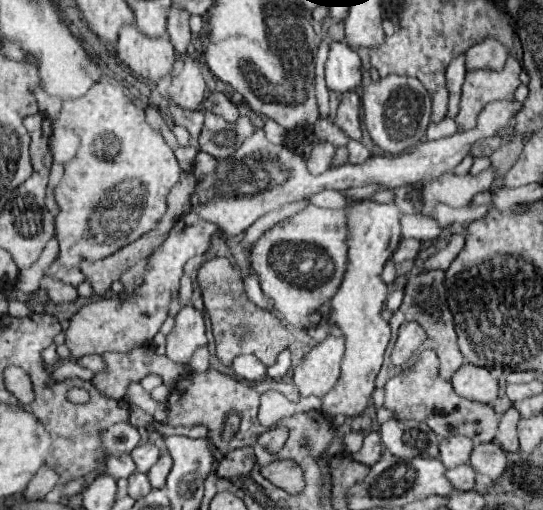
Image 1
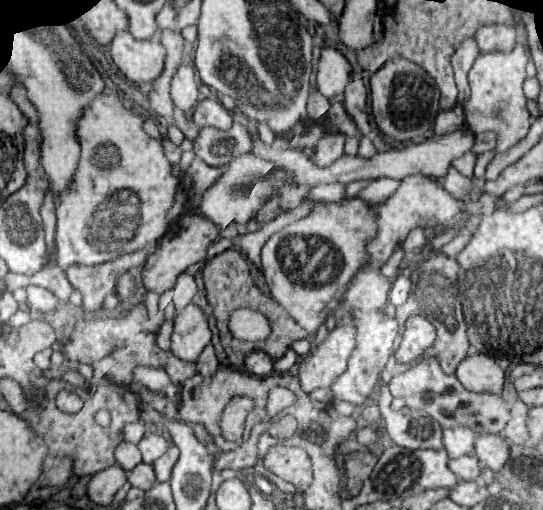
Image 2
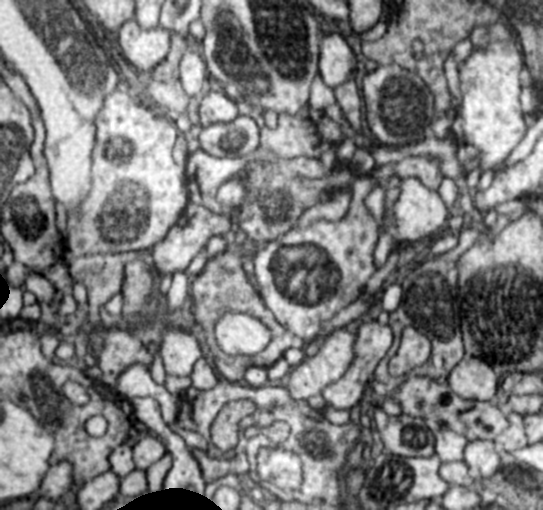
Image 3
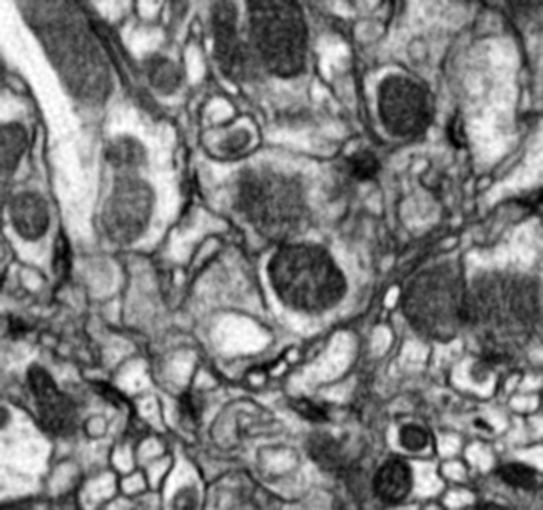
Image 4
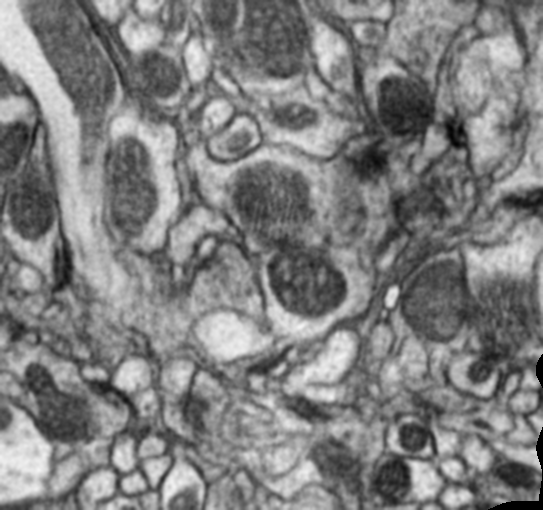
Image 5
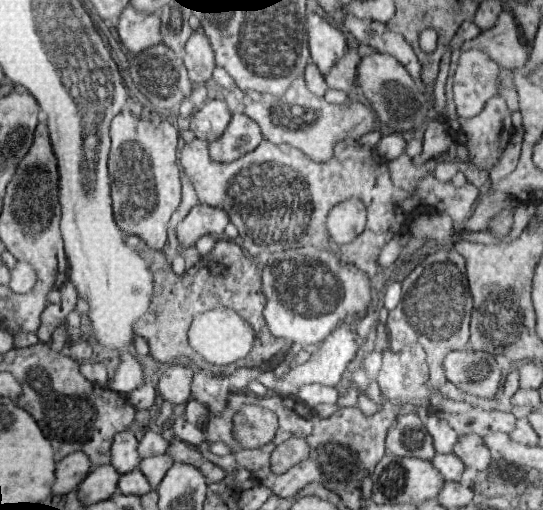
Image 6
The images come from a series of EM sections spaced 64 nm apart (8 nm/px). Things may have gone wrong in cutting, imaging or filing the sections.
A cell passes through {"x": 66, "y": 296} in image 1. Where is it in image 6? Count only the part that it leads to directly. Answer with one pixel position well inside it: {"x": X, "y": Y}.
{"x": 23, "y": 278}

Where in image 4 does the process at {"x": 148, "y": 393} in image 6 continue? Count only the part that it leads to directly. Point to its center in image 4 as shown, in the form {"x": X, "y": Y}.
{"x": 148, "y": 407}

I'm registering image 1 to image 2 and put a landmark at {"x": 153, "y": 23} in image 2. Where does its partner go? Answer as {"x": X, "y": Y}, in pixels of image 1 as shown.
{"x": 159, "y": 15}

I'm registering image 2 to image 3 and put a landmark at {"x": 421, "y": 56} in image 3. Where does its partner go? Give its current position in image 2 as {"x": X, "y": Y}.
{"x": 427, "y": 48}

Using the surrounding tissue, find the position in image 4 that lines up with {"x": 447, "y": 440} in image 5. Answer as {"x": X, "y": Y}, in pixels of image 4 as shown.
{"x": 447, "y": 440}

